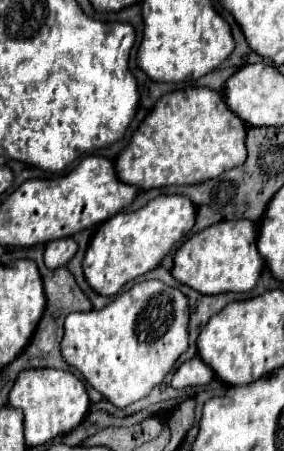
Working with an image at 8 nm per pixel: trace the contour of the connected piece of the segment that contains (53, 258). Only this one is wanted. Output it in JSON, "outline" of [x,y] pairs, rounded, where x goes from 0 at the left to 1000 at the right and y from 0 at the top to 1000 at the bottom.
{"outline":[[[225,525],[218,534],[176,534],[162,543],[162,561],[155,561],[162,592],[197,596],[197,592],[232,588],[261,570],[268,557],[275,557],[275,543],[254,525]]]}

